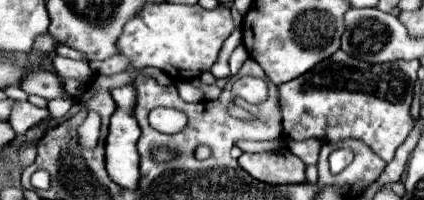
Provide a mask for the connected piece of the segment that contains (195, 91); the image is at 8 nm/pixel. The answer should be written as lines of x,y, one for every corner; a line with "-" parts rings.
178,82
176,88
178,88
178,94
184,102
202,102
204,100
202,90
198,86
194,86
192,82

